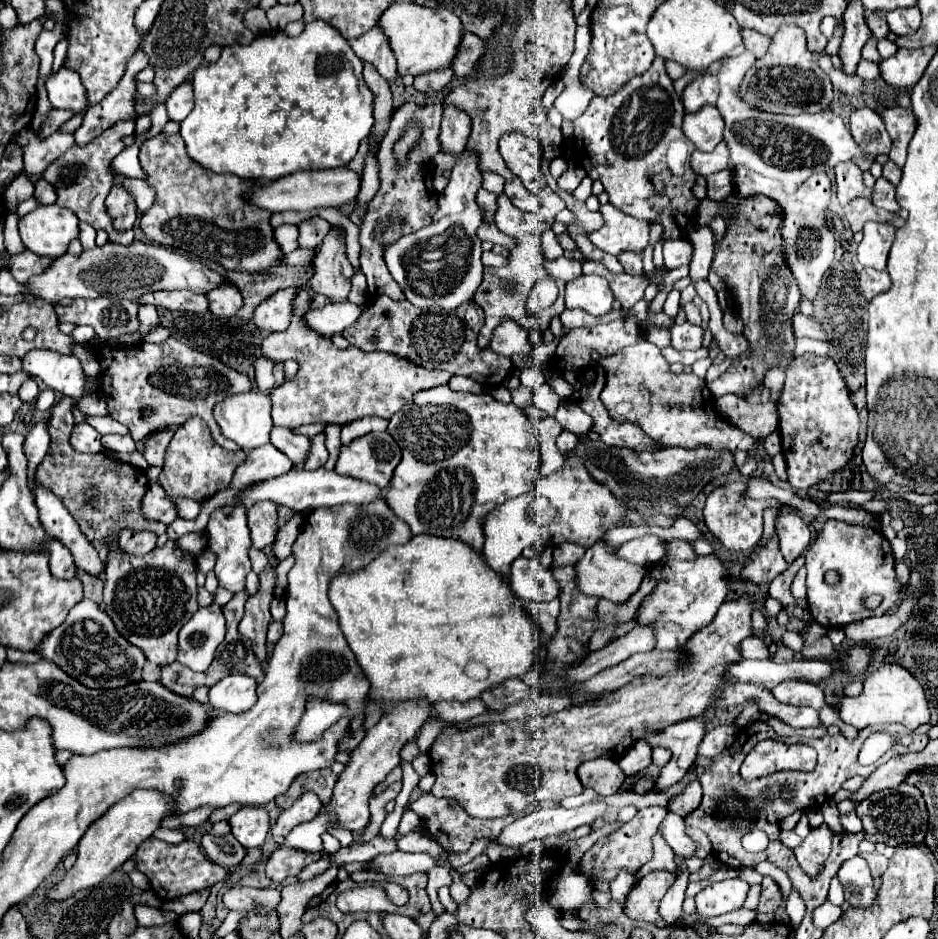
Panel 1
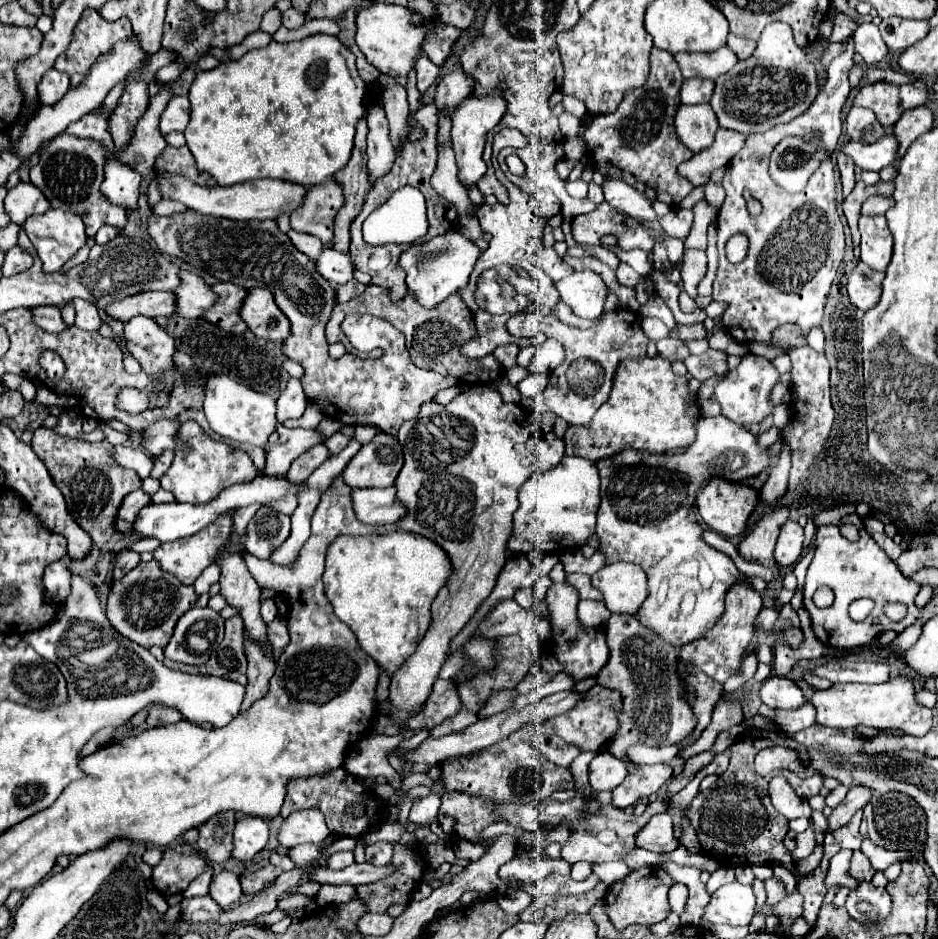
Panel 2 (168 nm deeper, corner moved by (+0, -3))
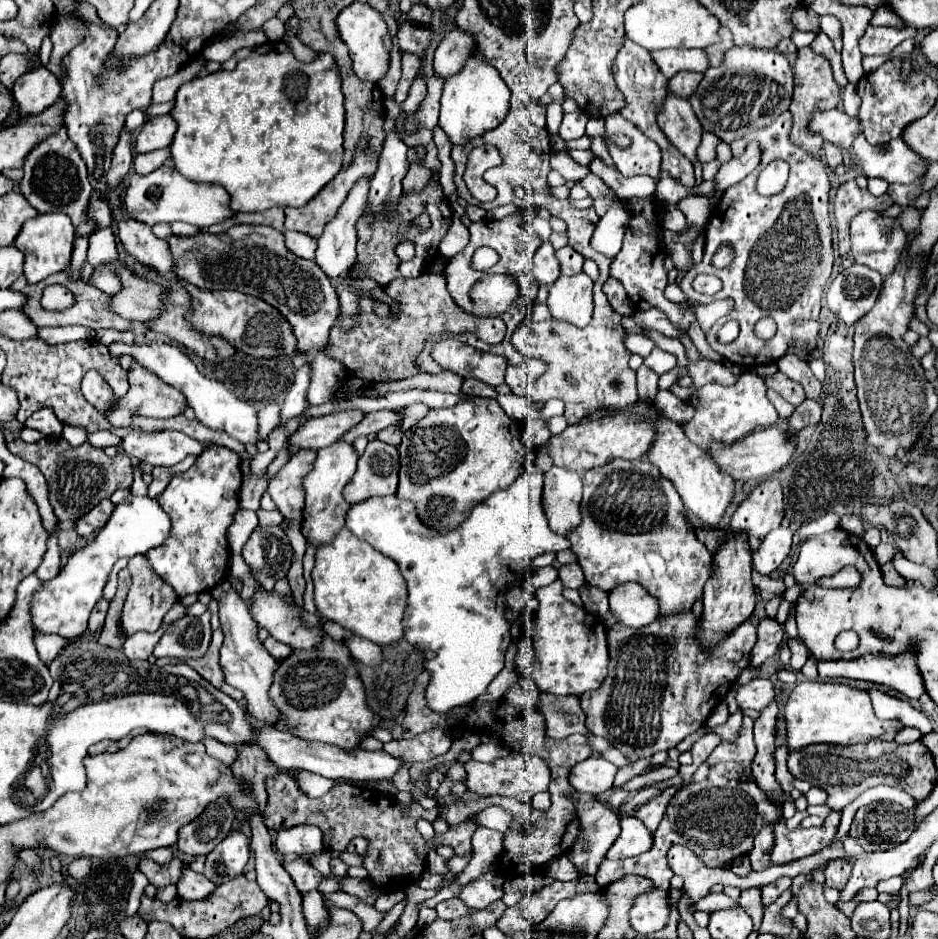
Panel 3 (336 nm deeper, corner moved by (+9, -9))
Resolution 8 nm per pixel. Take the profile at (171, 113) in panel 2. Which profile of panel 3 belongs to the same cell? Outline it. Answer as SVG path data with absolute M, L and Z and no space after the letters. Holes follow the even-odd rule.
M170 113L148 119L136 137L136 151L148 153L168 147L174 139L174 131L176 131L176 123Z

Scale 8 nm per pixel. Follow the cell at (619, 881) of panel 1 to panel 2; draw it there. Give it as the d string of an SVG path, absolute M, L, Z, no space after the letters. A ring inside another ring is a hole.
M621 861L593 863L593 865L591 865L591 869L593 869L593 873L595 873L595 875L605 883L605 885L613 885L615 881L623 879L623 877L629 873L627 865L625 865L625 863L621 863Z

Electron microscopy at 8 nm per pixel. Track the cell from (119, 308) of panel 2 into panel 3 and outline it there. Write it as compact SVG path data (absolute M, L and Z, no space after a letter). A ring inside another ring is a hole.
M54 273L54 275L50 275L50 277L46 277L44 281L40 281L40 283L36 283L36 285L30 285L28 281L26 281L26 277L20 277L14 285L12 285L12 289L16 289L16 291L22 291L22 293L26 293L30 299L28 299L28 303L24 305L24 311L26 311L26 315L38 325L38 327L44 327L44 325L48 325L48 327L58 327L58 325L84 325L84 327L90 327L90 329L118 329L118 331L128 331L130 329L130 321L128 319L122 319L120 315L114 315L114 311L110 311L110 299L108 299L108 295L104 295L102 291L98 291L98 289L94 289L92 285L86 285L82 279L78 279L78 281L70 281L70 277L66 275L66 273ZM50 283L62 283L62 285L70 285L68 289L76 295L76 303L72 305L72 307L68 307L68 309L64 309L64 311L48 311L48 309L44 309L42 305L40 305L40 297L42 297L42 289L46 287L46 285L50 285Z

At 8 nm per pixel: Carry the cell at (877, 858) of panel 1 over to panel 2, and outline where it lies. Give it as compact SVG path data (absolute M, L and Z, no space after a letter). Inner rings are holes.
M857 849L853 851L853 857L851 857L851 867L849 867L849 875L857 881L871 881L873 877L873 869L871 869L871 863L869 859Z

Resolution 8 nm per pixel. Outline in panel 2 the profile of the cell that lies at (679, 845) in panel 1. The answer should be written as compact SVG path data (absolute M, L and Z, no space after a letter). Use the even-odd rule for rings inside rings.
M669 813L653 815L647 821L647 825L635 837L637 837L635 839L637 847L653 851L653 853L663 853L663 851L677 849L677 841L673 837L673 827L671 827Z

